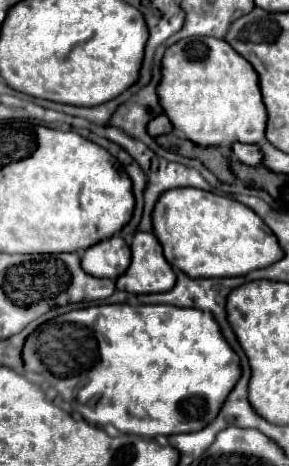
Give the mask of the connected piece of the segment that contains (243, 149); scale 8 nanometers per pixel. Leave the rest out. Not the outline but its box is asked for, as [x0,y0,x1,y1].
[232,144,262,166]

